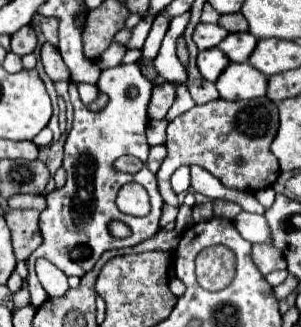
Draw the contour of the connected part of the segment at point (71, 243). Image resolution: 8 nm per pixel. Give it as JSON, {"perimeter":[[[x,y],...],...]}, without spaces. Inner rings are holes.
{"perimeter":[[[134,62],[134,64],[114,66],[114,68],[102,70],[100,80],[98,80],[98,88],[108,94],[108,104],[102,110],[92,112],[82,104],[78,90],[76,90],[76,84],[74,82],[70,84],[70,102],[74,106],[74,124],[72,124],[72,130],[66,138],[64,160],[62,160],[62,168],[66,170],[68,178],[66,178],[64,188],[46,194],[48,208],[46,208],[46,212],[40,214],[40,230],[42,230],[44,242],[26,260],[28,270],[30,270],[30,276],[28,276],[28,290],[32,296],[30,302],[34,302],[36,308],[48,297],[40,284],[40,280],[38,280],[38,276],[36,276],[36,272],[34,272],[36,258],[50,260],[66,276],[84,276],[88,270],[94,268],[94,264],[98,262],[98,258],[106,250],[136,246],[136,244],[152,238],[160,230],[158,222],[160,222],[164,200],[158,192],[156,176],[146,166],[138,174],[122,174],[122,172],[116,172],[112,168],[114,160],[124,156],[124,154],[134,154],[142,162],[146,162],[146,158],[148,158],[150,146],[146,142],[146,124],[148,124],[146,108],[150,102],[152,82],[148,78],[144,78],[140,64]],[[132,86],[138,90],[136,96],[130,96]],[[128,182],[142,184],[146,188],[146,192],[150,194],[152,212],[148,216],[136,218],[136,216],[122,214],[116,208],[116,202],[114,202],[116,194]],[[112,220],[124,222],[130,228],[130,236],[128,238],[114,238],[108,232],[108,224]],[[72,248],[80,248],[78,260],[70,258]]]}

